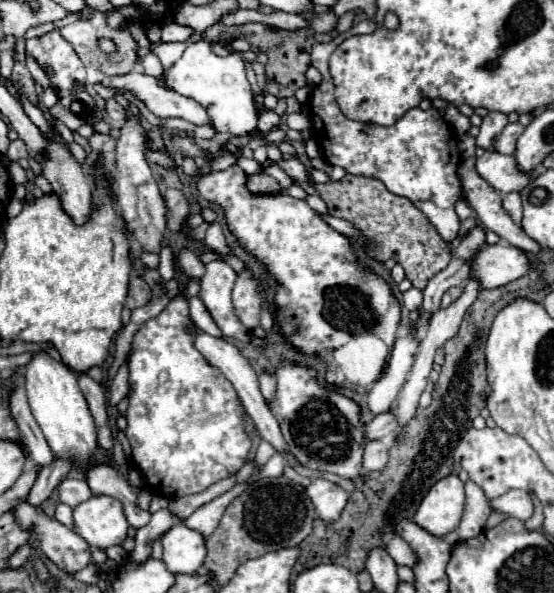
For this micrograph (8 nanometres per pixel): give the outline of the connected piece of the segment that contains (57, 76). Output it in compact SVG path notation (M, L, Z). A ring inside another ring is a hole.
M50 31L38 39L28 39L26 51L40 63L40 67L52 69L50 79L60 91L70 91L76 83L84 87L86 69L72 45L58 31Z

